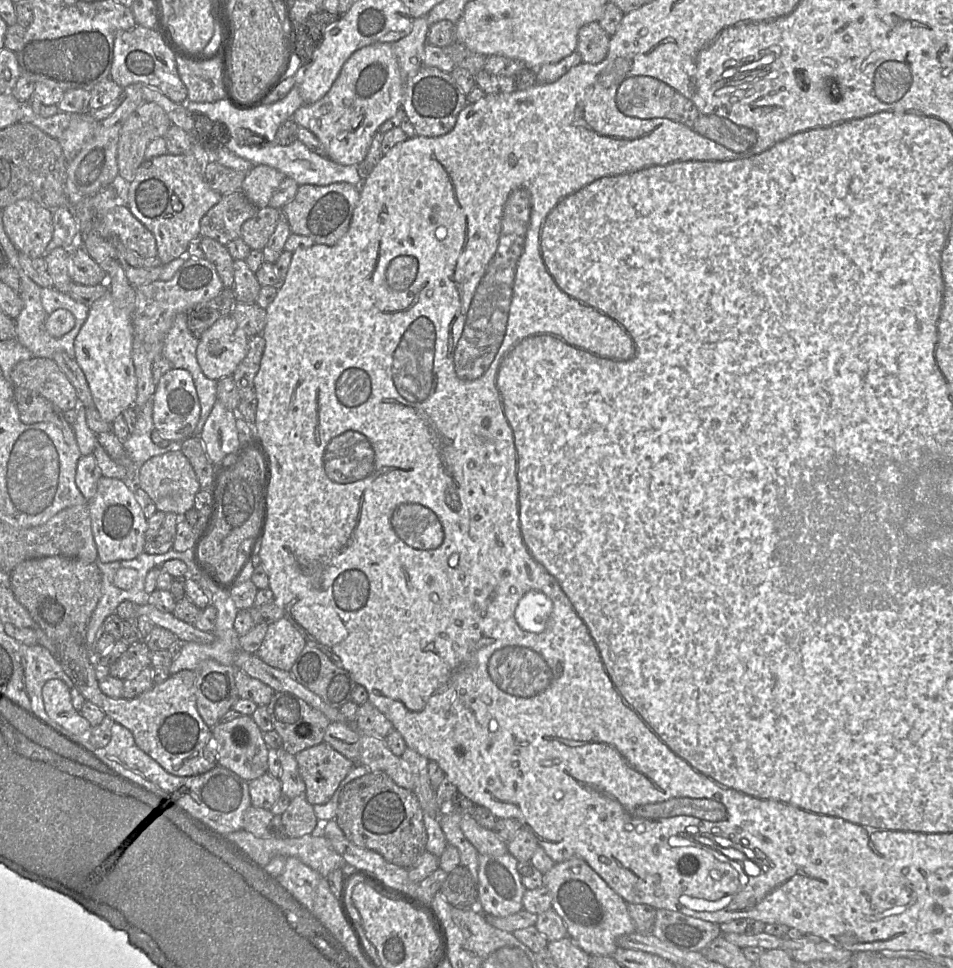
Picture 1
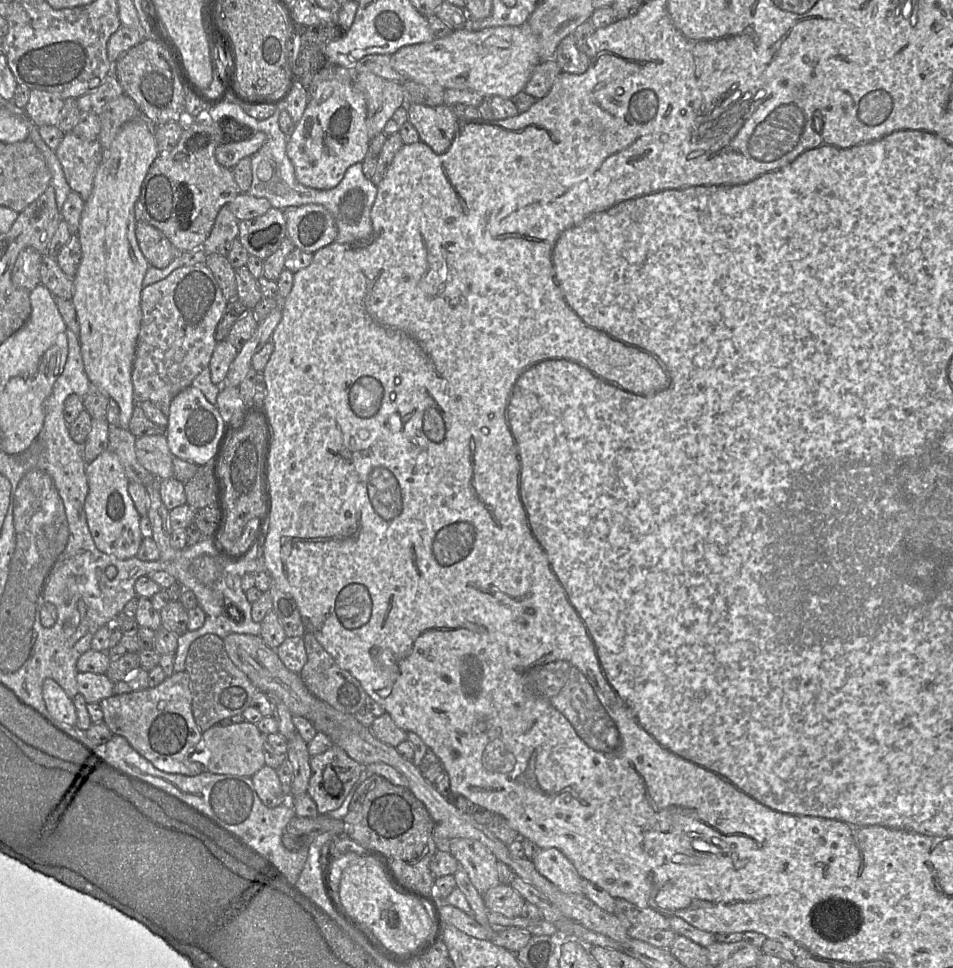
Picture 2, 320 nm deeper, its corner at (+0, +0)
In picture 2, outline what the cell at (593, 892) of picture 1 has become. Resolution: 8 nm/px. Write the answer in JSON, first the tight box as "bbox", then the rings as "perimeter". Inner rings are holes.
{"bbox":[532,847,583,893],"perimeter":[[[554,847],[541,849],[532,861],[537,871],[562,892],[583,893],[583,878],[559,849]]]}

